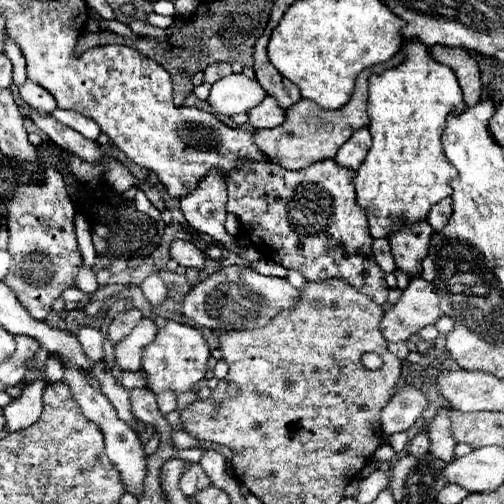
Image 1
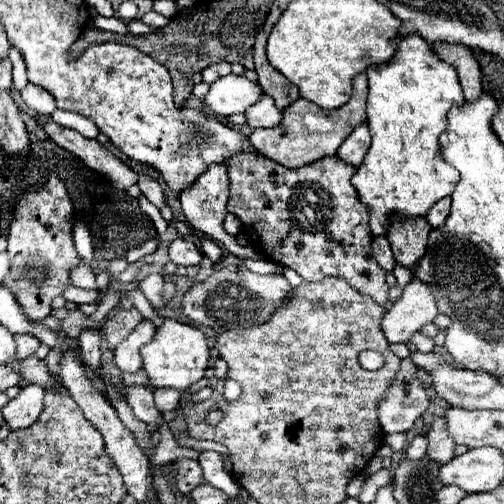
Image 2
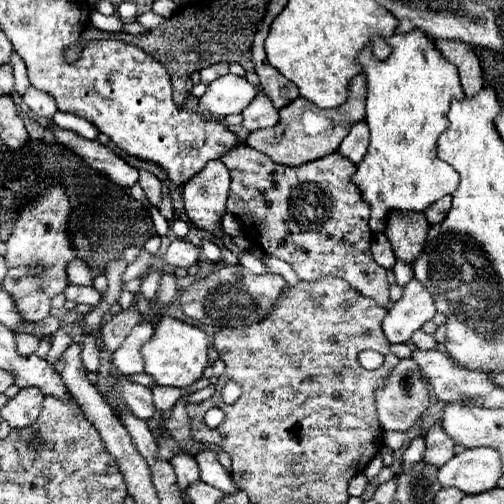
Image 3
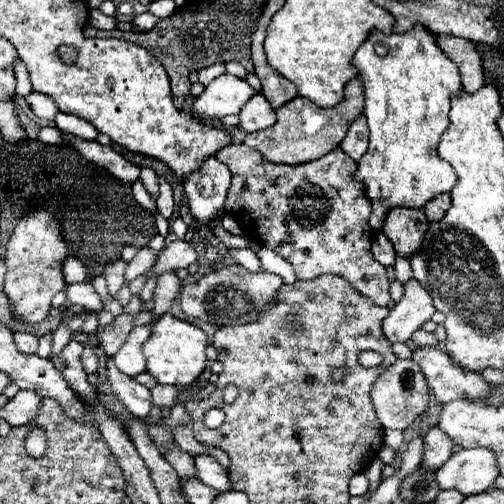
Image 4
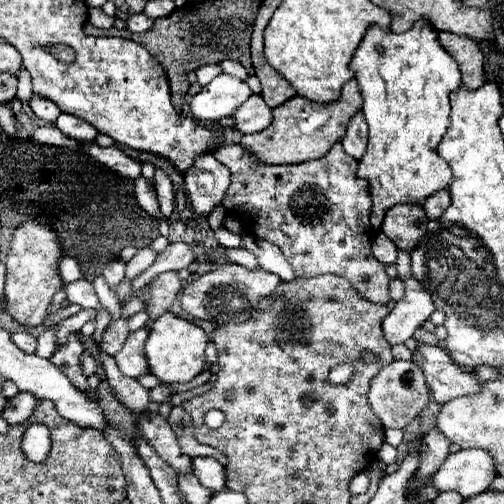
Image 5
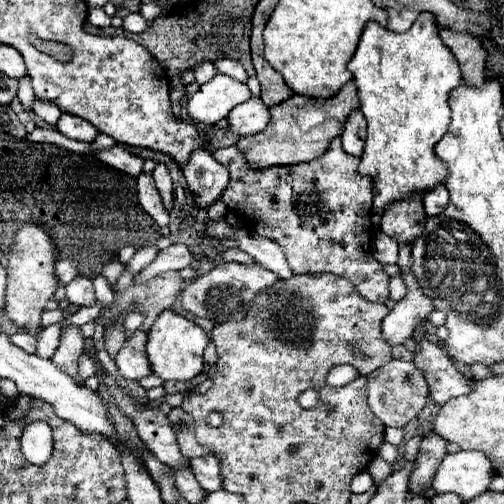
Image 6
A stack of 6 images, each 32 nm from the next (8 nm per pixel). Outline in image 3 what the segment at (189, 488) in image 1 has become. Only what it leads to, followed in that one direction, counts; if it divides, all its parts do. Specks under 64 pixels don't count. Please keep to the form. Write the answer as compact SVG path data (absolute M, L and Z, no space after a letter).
M180 454L180 456L174 456L172 460L170 460L170 464L174 466L174 470L176 470L176 476L178 476L178 488L182 490L182 492L186 492L188 490L188 486L190 484L194 484L194 482L200 482L200 468L198 468L198 464L196 464L196 460L194 458L190 458L190 456L186 456L186 454Z

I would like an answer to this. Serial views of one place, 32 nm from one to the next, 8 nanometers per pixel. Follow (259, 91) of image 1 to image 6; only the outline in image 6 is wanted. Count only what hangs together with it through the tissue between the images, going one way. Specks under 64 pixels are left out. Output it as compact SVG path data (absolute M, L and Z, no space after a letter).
M218 74L208 84L200 86L200 90L190 98L188 114L194 122L216 124L226 118L234 106L246 102L250 96L252 94L244 82Z

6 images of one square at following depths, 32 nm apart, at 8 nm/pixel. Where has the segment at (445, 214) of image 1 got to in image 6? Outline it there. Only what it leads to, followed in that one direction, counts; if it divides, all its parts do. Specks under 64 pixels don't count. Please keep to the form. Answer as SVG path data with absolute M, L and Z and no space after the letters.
M438 186L434 188L432 192L428 192L424 196L424 210L426 210L426 216L440 216L442 210L448 206L450 198L448 198L448 190Z

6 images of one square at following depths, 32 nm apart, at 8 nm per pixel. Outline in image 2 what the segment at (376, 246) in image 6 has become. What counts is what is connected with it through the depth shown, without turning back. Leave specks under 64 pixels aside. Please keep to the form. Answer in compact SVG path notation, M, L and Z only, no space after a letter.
M378 236L372 240L372 256L376 258L376 262L386 270L390 272L396 262L394 262L394 256L392 256L392 250L390 250L390 242L386 236Z

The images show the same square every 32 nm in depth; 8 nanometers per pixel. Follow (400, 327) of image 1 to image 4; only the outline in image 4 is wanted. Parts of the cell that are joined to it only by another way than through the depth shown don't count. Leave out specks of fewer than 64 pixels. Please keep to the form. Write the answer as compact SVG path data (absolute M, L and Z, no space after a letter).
M408 280L404 284L404 296L400 302L394 304L394 308L388 312L388 316L382 322L382 330L386 338L396 342L408 342L410 336L432 318L436 312L432 304L432 296L418 280Z

